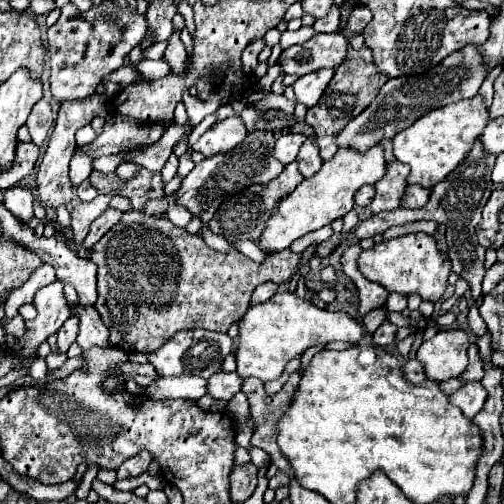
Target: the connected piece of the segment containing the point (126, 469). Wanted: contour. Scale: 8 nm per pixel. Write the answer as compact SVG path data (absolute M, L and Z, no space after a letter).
M146 448L140 450L136 456L124 460L124 464L116 470L116 472L118 472L118 480L122 480L122 478L130 478L130 476L138 476L138 474L146 472L150 460L152 460L152 456L148 456L148 450L146 450Z

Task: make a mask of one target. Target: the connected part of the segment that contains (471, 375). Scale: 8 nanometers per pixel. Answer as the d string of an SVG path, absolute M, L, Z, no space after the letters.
M474 344L468 348L468 358L470 358L470 364L468 364L468 368L462 372L462 378L464 378L466 382L470 382L470 380L482 380L482 376L484 376L482 358L480 358L478 348L476 348Z

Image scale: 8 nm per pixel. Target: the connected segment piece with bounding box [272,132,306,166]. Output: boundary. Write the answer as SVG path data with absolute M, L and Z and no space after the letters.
M292 132L284 134L276 140L276 146L274 146L272 154L276 156L276 160L280 160L286 166L286 164L296 160L296 154L298 154L304 138L306 138L304 134L292 134Z

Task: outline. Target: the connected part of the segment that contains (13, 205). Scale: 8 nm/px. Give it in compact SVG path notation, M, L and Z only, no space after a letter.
M22 186L8 188L4 196L4 206L16 216L16 220L26 224L34 216L34 194Z

